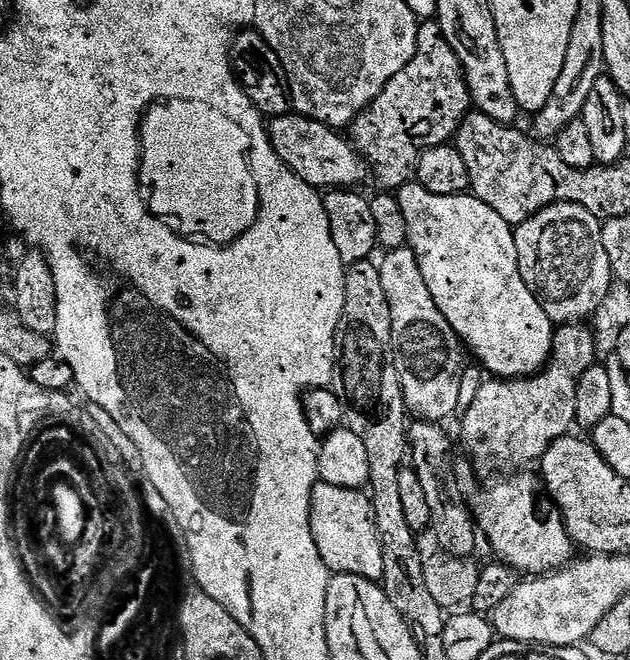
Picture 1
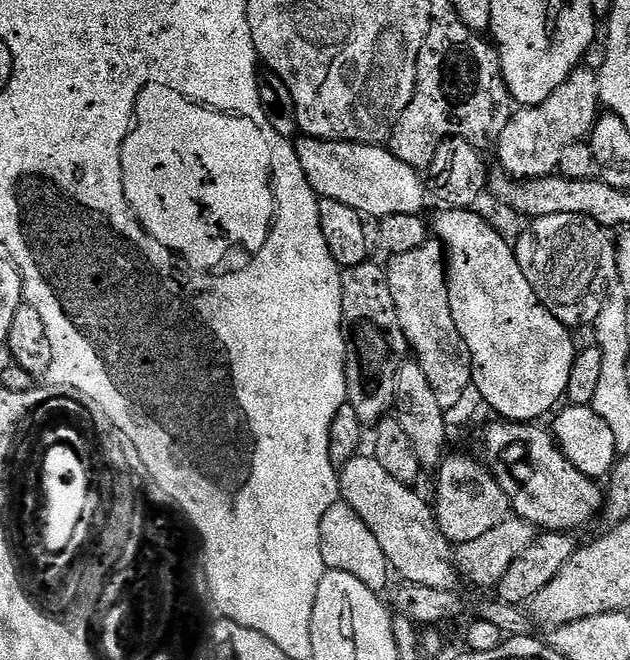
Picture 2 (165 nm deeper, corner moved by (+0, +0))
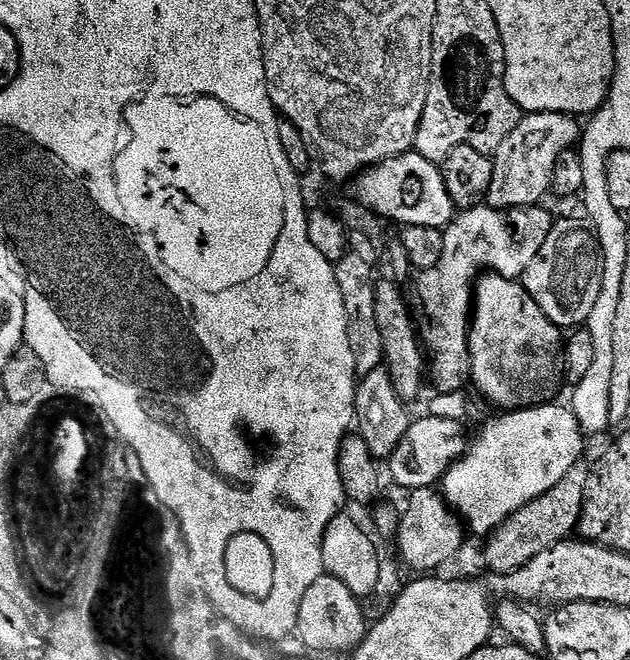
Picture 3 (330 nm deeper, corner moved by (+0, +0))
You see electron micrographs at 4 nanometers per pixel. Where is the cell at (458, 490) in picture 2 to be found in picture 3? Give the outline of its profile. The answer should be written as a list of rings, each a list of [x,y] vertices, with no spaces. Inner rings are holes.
[[[416,490],[408,500],[408,509],[402,512],[398,522],[399,559],[405,569],[413,568],[416,574],[432,574],[460,552],[464,544],[465,525],[461,517],[450,507],[443,495],[436,490]]]

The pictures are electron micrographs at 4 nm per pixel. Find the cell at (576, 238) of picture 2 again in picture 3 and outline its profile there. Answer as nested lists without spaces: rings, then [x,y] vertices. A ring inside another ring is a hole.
[[[557,219],[546,242],[542,242],[542,250],[534,254],[534,262],[530,262],[522,277],[530,297],[542,308],[546,318],[561,330],[587,325],[590,310],[594,310],[594,302],[598,302],[598,294],[602,290],[604,261],[600,244],[596,241],[595,231],[584,224]]]

